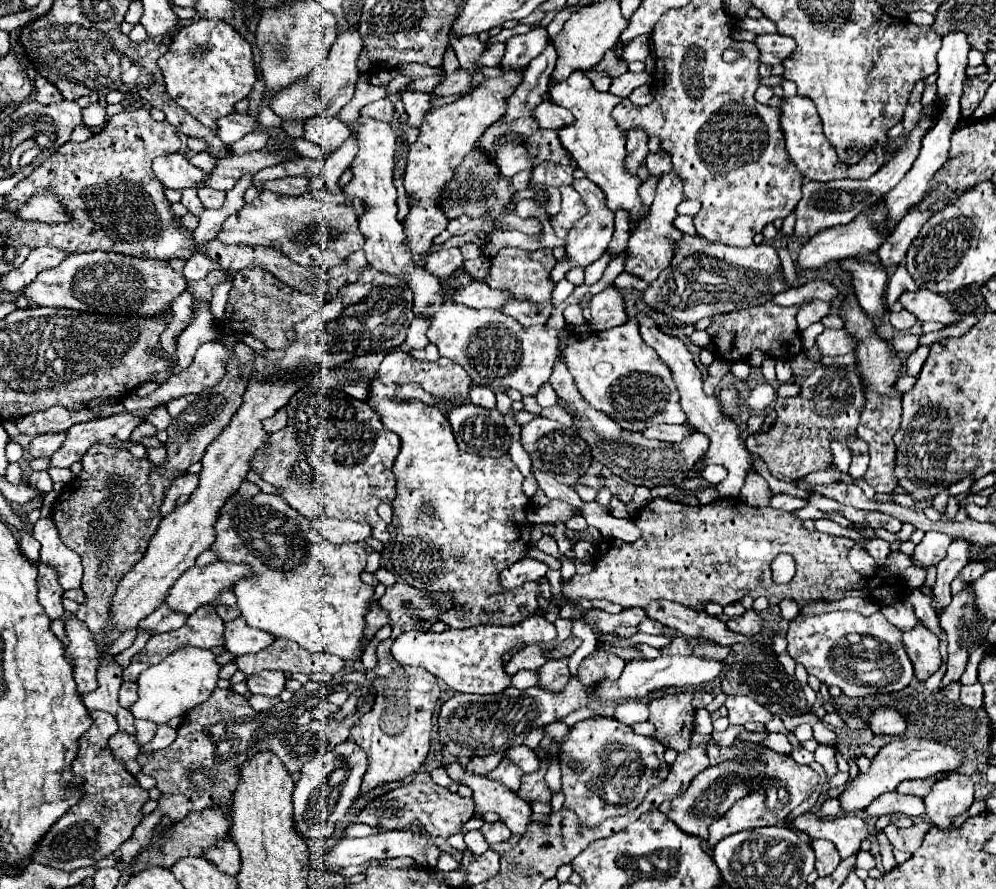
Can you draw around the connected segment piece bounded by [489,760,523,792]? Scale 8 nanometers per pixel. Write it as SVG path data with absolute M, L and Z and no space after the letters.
M501 760L501 764L489 774L491 780L505 784L511 792L517 792L519 784L521 784L521 776L523 776L523 772L517 766L513 766L513 762L509 762L509 760Z

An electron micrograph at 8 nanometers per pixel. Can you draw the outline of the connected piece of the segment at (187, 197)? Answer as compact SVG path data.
M185 188L181 204L195 216L201 216L201 212L203 212L203 204L201 204L201 200L197 196L197 188Z

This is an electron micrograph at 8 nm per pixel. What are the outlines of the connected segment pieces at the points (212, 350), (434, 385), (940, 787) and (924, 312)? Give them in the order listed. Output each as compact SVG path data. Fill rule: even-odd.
M211 340L211 342L205 342L197 348L197 354L195 354L195 360L193 364L183 370L181 374L177 376L171 376L163 386L159 386L155 392L151 392L149 396L137 396L135 392L125 396L123 398L123 406L127 412L137 412L137 410L145 410L145 408L155 408L155 406L161 406L161 404L167 404L169 400L177 398L177 396L185 396L185 394L197 394L201 392L203 388L207 386L215 386L225 374L225 346L219 342L219 340Z
M403 346L393 348L393 350L387 352L387 356L383 358L383 362L381 362L381 366L379 366L377 376L379 376L379 380L381 380L383 384L393 384L393 382L397 382L397 384L417 382L423 390L431 392L431 394L437 396L437 398L443 398L443 396L445 396L445 400L449 400L449 398L453 398L453 396L467 396L469 386L471 386L471 380L469 380L467 372L465 372L459 364L455 364L453 360L449 360L449 358L439 358L439 360L435 360L435 362L417 360L417 358L413 358L409 352L405 352Z
M951 772L925 796L927 816L939 830L955 830L955 818L965 814L973 800L973 780L965 774Z
M915 290L915 292L903 292L899 298L901 306L915 314L921 322L941 322L951 324L961 318L961 314L955 310L955 306L941 294L935 294L931 290Z

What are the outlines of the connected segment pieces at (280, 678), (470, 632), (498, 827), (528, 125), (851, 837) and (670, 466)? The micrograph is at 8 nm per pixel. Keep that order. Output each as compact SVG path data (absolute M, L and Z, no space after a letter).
M275 670L275 672L261 672L253 678L247 678L247 686L251 694L263 694L263 696L279 696L285 688L285 676Z
M535 614L525 618L517 626L477 626L463 630L445 632L403 632L393 640L391 652L399 664L421 666L433 676L443 680L455 692L471 694L497 694L511 684L511 674L505 672L505 654L509 654L517 644L545 644L553 642L557 636L555 626L543 616Z
M485 822L481 826L481 832L483 832L483 836L487 838L487 842L491 846L493 844L499 844L499 842L503 842L503 840L507 840L511 836L509 828L503 822Z
M549 40L545 50L527 66L525 78L519 84L519 88L507 98L505 116L501 116L497 122L493 122L479 138L481 156L487 160L493 160L497 164L499 174L505 178L511 178L521 170L531 170L543 162L575 166L573 160L569 160L569 152L565 152L565 148L561 148L561 140L559 140L557 132L543 130L531 116L531 110L534 110L543 101L543 94L549 90L549 78L555 68L555 60L557 60L557 52L553 48L553 42Z
M801 814L793 820L797 830L803 830L811 838L827 838L831 840L841 858L855 856L861 848L861 842L869 834L869 824L857 816L841 816L841 818L819 818L817 814Z
M561 356L557 358L557 364L553 366L553 374L551 374L549 382L553 384L557 396L573 406L573 412L579 418L579 420L575 420L573 426L579 430L579 436L591 446L593 458L597 462L605 464L607 468L611 468L611 472L621 476L625 482L631 482L635 486L643 484L647 488L661 486L661 484L673 484L673 482L685 478L685 474L708 449L709 438L699 431L693 432L679 444L665 444L659 440L649 440L637 432L625 432L609 416L595 410L593 406L589 406L583 400L583 396L577 392L577 386L573 384L573 378L569 376L569 370L565 368L565 364L561 364Z

